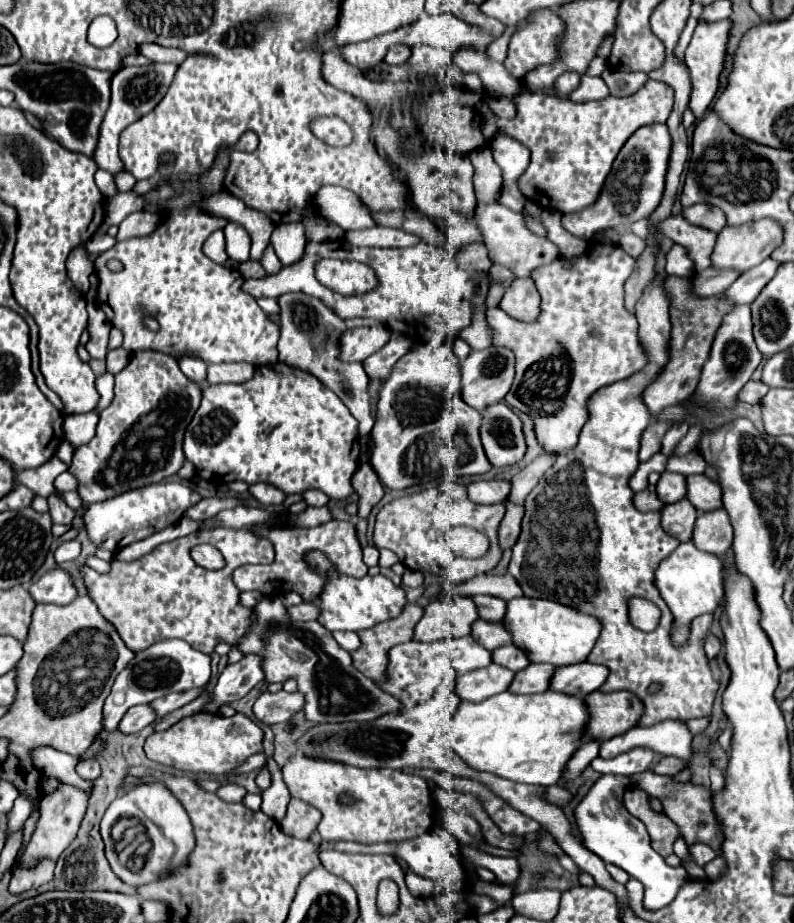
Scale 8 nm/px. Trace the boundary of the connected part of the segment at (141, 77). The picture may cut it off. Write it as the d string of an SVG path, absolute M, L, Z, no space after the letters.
M140 45L138 49L144 57L148 57L150 61L164 61L164 63L150 63L150 65L142 65L142 67L124 67L118 73L112 75L112 97L110 97L110 107L106 111L106 117L100 125L100 137L98 137L98 145L96 145L96 153L94 153L94 161L100 169L106 169L114 175L114 183L116 189L132 189L136 179L128 173L122 171L122 161L118 157L118 137L122 133L122 129L126 129L130 123L138 121L140 117L144 117L146 113L150 113L166 95L174 73L176 73L176 65L180 65L186 59L186 53L182 49L160 47L160 45Z

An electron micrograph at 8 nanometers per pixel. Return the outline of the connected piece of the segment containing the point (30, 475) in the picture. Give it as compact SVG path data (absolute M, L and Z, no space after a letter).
M58 457L48 459L48 463L36 467L36 469L20 469L14 473L14 481L26 485L28 489L32 489L36 495L40 497L48 497L54 493L54 479L68 471L68 465L64 461L60 461Z

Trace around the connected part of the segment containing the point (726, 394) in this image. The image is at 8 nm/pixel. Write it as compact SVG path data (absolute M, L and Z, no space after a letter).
M734 305L732 311L728 311L728 315L724 315L724 319L716 331L710 357L702 369L700 385L694 395L700 401L714 403L716 407L732 407L738 397L738 391L750 381L750 377L752 377L754 369L760 365L760 361L762 361L762 355L752 337L750 305Z

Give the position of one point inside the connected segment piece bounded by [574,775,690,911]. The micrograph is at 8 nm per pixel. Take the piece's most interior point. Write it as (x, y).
(608, 830)

